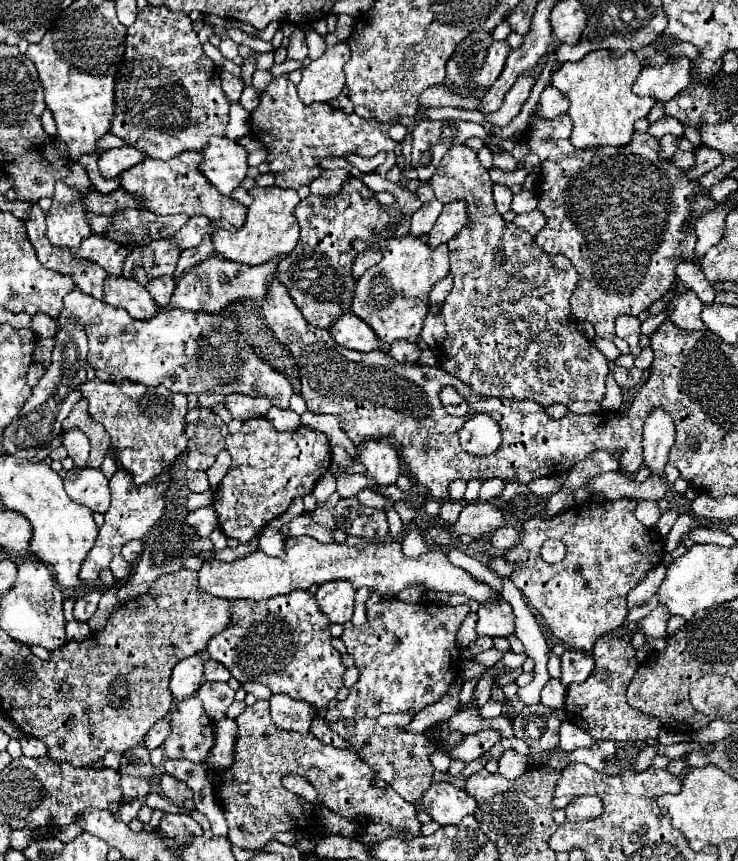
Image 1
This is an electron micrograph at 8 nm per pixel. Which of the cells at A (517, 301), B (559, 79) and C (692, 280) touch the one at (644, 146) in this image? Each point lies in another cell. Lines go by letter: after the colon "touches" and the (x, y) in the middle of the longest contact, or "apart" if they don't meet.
A: touches (571, 264)
B: touches (593, 147)
C: touches (677, 266)

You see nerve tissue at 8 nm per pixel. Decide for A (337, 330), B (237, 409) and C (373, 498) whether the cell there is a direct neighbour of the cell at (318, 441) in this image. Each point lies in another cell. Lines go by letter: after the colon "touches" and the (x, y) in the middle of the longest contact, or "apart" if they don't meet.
A: apart
B: touches (253, 418)
C: apart

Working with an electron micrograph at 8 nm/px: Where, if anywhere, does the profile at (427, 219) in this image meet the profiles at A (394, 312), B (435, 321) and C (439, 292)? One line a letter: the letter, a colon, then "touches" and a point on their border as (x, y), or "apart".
A: touches (417, 236)
B: apart
C: apart

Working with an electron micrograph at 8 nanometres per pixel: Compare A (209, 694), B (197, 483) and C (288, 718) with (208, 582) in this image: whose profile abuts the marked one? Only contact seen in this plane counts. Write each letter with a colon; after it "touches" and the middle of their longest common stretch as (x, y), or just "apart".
A: apart
B: apart
C: apart

